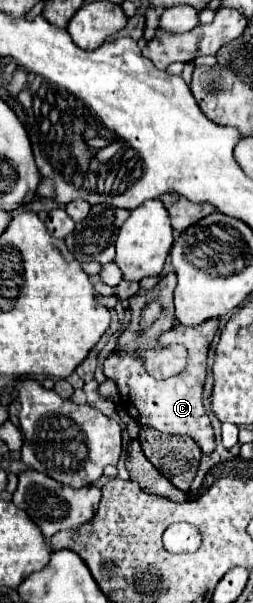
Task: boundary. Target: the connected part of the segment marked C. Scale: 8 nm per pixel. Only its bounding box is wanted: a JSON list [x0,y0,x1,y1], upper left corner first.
[103,320,219,454]

